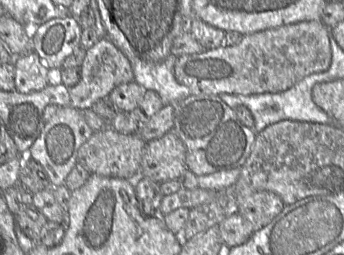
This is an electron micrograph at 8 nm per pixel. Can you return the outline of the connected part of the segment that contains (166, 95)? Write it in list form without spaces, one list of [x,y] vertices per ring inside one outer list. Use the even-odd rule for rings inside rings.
[[[169,54],[160,62],[149,62],[140,58],[130,59],[134,81],[147,90],[155,91],[163,105],[176,104],[188,97],[190,90],[180,84],[174,75],[177,56]]]

